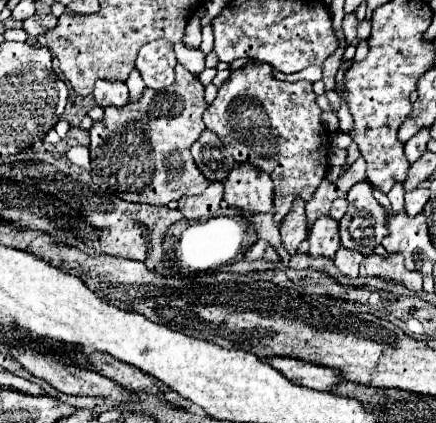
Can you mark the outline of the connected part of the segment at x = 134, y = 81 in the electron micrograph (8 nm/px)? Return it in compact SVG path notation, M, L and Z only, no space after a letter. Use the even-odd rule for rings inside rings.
M133 70L131 74L129 74L129 78L127 78L127 88L129 88L129 100L141 100L141 94L143 94L143 90L145 90L145 82L143 82L143 78L139 76L139 72L137 70Z

